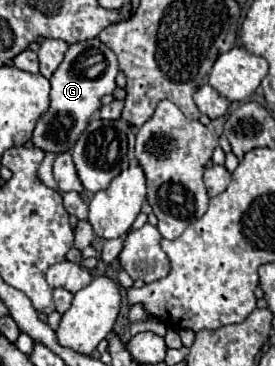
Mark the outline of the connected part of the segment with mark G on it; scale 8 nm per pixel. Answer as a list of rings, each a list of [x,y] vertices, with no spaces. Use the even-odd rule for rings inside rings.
[[[98,38],[72,44],[58,66],[58,72],[50,78],[52,90],[50,90],[50,108],[40,116],[36,122],[36,128],[32,132],[32,144],[44,152],[68,152],[78,142],[78,136],[86,130],[86,124],[90,122],[92,114],[100,110],[102,98],[106,94],[112,94],[116,88],[116,76],[118,76],[118,60],[114,52],[104,46]],[[96,66],[96,76],[90,74],[90,70]]]

